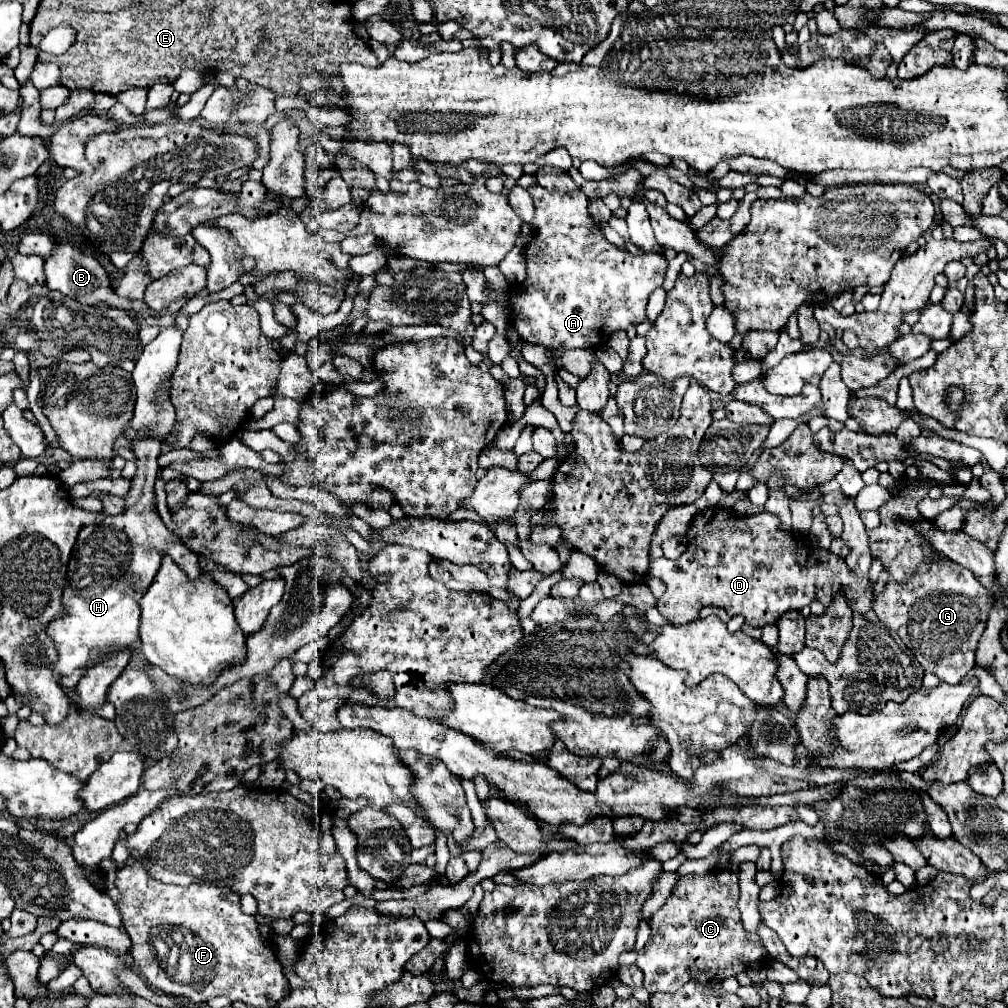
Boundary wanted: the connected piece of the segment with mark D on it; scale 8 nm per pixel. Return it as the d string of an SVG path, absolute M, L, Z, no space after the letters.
M704 508L692 516L692 524L686 532L686 550L680 558L668 560L658 558L650 562L650 574L658 576L666 584L664 596L658 600L658 612L670 624L686 624L700 616L700 610L708 604L722 606L730 616L742 614L748 624L764 626L776 624L778 618L788 610L802 610L818 594L824 606L830 604L830 598L842 590L848 596L848 606L860 614L866 614L872 608L872 586L868 578L856 578L846 562L836 554L830 554L824 548L808 546L808 538L796 534L784 534L778 528L778 518L774 514L762 512L750 518L742 518L728 508Z

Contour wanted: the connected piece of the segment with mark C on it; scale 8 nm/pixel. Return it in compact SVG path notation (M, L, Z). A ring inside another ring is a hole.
M730 870L716 872L716 874L706 874L706 876L684 876L678 878L672 894L668 896L666 904L650 918L650 940L646 946L638 952L636 966L644 972L644 988L650 994L656 992L674 992L682 988L694 974L706 974L706 978L720 976L736 976L742 972L746 966L740 964L740 960L760 960L762 952L758 944L746 942L744 938L744 928L742 920L738 914L738 876Z

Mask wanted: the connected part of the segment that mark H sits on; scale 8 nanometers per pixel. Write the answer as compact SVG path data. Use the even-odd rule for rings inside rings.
M152 438L134 440L138 472L132 478L132 488L126 498L126 512L118 516L100 516L102 520L84 526L78 534L62 594L66 614L50 622L46 630L58 646L60 658L54 664L54 672L60 676L68 676L78 668L88 670L94 666L96 660L92 658L92 650L100 650L104 654L136 650L140 642L138 602L158 574L162 556L172 556L190 580L196 580L202 574L198 556L178 542L178 536L162 524L158 512L154 510L154 482L158 472L156 458L160 456L160 444L160 440Z

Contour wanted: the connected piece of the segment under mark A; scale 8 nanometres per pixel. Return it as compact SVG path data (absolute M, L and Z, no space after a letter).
M532 186L528 188L528 192L532 194L534 198L534 206L536 206L536 214L534 214L534 228L536 228L536 236L530 240L528 248L526 248L526 262L528 262L528 274L526 274L526 280L522 286L514 286L512 292L510 292L510 316L512 316L512 322L514 322L514 328L518 330L520 338L530 342L530 344L540 344L548 350L558 350L558 348L564 348L564 350L570 350L570 348L590 348L594 344L600 344L604 340L604 326L608 326L608 338L610 334L614 334L616 330L626 330L628 326L636 326L640 324L644 318L646 318L646 304L648 304L648 296L658 288L662 286L664 282L664 276L666 276L666 270L668 270L668 262L662 254L642 254L642 256L632 256L628 250L620 250L616 248L614 244L610 244L602 230L598 228L598 224L592 220L592 216L588 214L588 198L582 194L582 192L570 192L570 194L562 194L562 192L548 192L546 188L542 186Z

